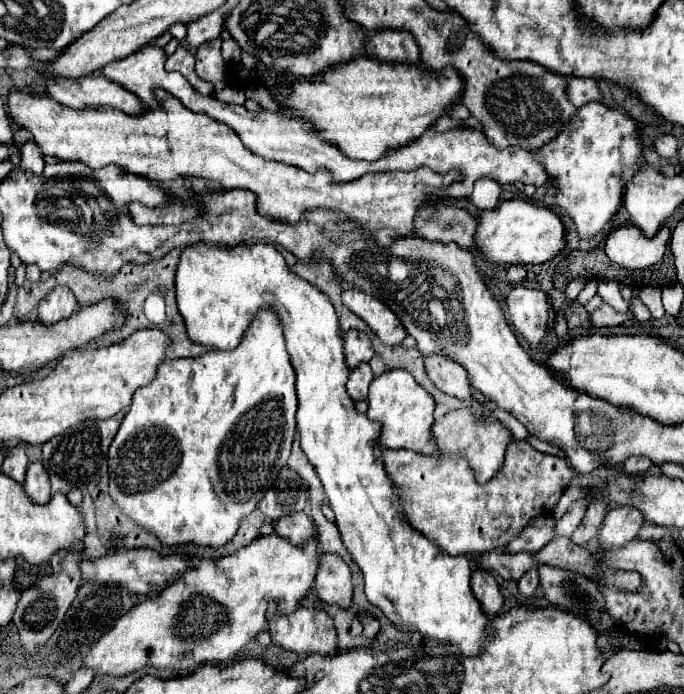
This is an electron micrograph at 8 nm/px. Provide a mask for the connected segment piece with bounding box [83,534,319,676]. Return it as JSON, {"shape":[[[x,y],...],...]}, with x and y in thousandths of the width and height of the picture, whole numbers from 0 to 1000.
{"shape":[[[393,769],[373,775],[367,784],[349,790],[344,798],[326,801],[320,807],[294,807],[288,818],[276,818],[273,827],[262,833],[262,839],[250,841],[232,859],[215,862],[212,867],[192,876],[183,888],[177,888],[171,899],[130,937],[121,957],[139,963],[142,974],[180,974],[209,960],[282,965],[294,957],[344,951],[352,942],[355,931],[373,922],[376,914],[390,905],[387,879],[396,865],[408,867],[411,885],[425,885],[452,856],[466,816],[463,784],[463,775],[455,775],[446,787],[428,787],[420,775]]]}

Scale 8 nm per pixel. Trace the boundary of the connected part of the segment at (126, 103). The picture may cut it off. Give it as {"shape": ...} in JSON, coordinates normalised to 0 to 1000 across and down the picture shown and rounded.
{"shape":[[[136,104],[113,115],[104,112],[72,115],[69,135],[104,156],[136,156],[145,150],[156,150],[183,159],[183,164],[203,164],[209,156],[209,150],[200,144],[197,135],[168,124],[168,118],[162,121],[145,104]]]}

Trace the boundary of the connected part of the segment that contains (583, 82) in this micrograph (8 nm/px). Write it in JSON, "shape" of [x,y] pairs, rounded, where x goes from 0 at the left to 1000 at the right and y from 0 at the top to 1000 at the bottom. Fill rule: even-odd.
{"shape":[[[832,112],[832,124],[829,124],[829,141],[835,141],[835,147],[849,156],[852,150],[861,147],[879,147],[879,133],[870,115],[858,115],[858,112]]]}

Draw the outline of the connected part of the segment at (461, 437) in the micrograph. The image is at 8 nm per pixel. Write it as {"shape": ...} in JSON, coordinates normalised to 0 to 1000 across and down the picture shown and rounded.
{"shape":[[[689,585],[654,594],[645,605],[639,605],[633,611],[633,628],[639,631],[642,648],[677,651],[686,660],[686,666],[697,683],[697,695],[703,695],[703,697],[715,695],[721,689],[721,683],[735,671],[738,648],[750,634],[747,620],[732,605],[727,605],[721,599],[697,599]]]}

